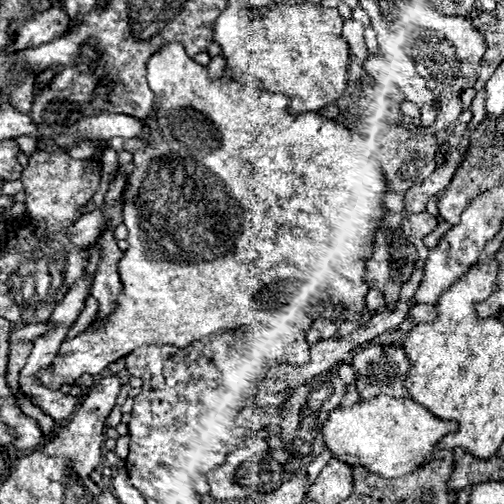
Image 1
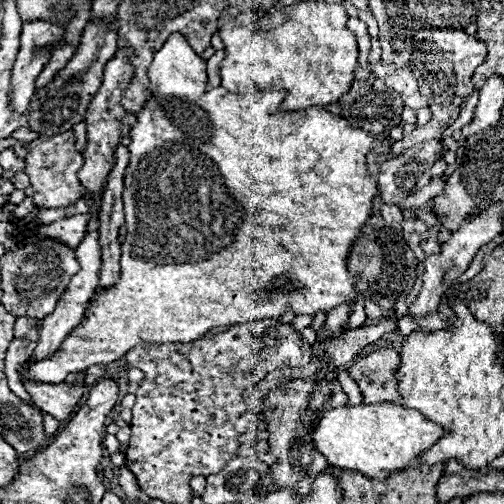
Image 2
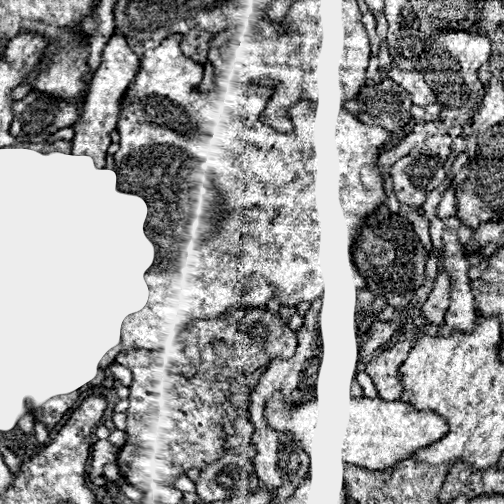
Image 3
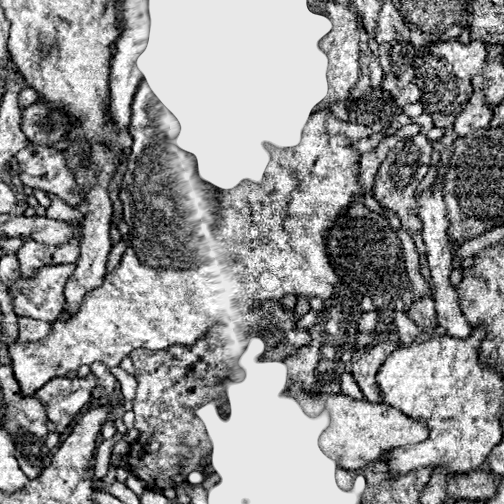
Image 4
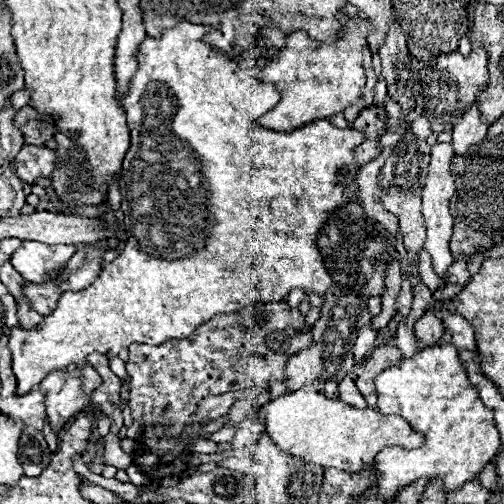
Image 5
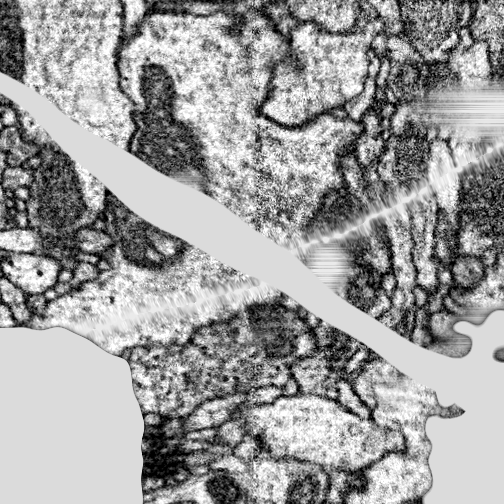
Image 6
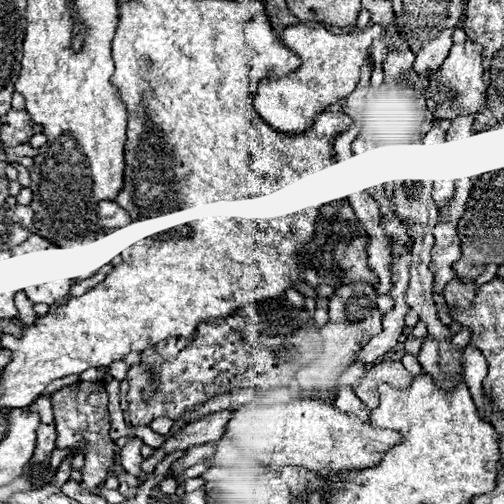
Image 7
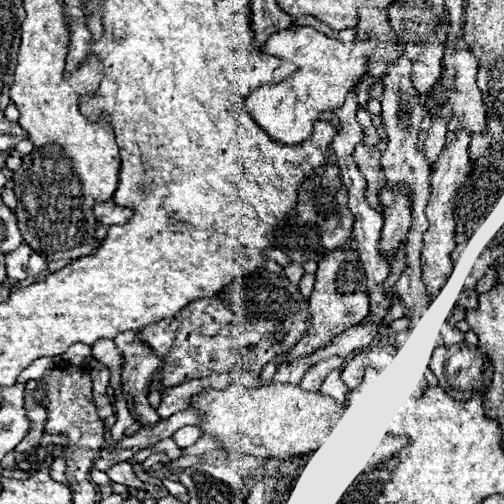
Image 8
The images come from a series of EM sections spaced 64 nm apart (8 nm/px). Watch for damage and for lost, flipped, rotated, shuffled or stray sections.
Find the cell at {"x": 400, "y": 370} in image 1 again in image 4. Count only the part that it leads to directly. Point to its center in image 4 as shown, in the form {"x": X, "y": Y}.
{"x": 364, "y": 372}

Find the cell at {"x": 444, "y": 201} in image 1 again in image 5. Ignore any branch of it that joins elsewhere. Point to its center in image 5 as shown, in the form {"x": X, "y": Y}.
{"x": 496, "y": 184}

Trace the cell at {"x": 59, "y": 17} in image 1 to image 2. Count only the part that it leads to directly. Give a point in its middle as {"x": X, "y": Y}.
{"x": 37, "y": 37}

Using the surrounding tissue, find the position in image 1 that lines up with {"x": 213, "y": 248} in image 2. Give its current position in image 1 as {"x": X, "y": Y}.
{"x": 211, "y": 253}

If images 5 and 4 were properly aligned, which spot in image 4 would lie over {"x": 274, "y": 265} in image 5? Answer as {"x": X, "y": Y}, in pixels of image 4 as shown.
{"x": 272, "y": 260}

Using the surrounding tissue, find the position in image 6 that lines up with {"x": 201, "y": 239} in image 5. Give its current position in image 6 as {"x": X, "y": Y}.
{"x": 184, "y": 259}

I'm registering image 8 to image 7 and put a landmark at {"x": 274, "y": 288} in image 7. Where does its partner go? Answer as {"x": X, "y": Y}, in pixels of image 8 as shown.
{"x": 260, "y": 269}

